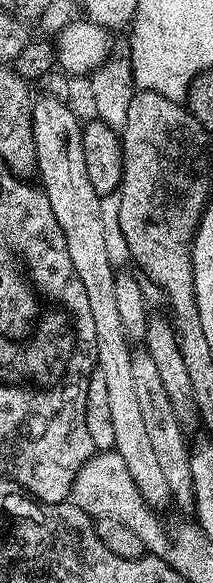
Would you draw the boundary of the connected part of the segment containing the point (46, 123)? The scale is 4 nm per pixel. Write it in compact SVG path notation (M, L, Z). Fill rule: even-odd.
M40 95L36 99L32 106L32 130L33 130L33 142L36 143L36 169L37 176L40 176L43 181L41 181L41 187L45 195L49 198L49 206L53 210L53 218L57 218L57 226L61 226L61 234L65 234L65 246L69 250L69 258L73 261L73 270L77 270L77 278L81 278L81 286L85 286L85 295L89 297L89 311L91 317L93 317L93 334L95 335L95 362L97 365L97 371L99 371L105 378L105 387L107 391L107 396L109 398L109 411L111 416L111 421L113 422L113 438L115 439L115 446L113 451L117 454L121 454L121 458L125 458L125 466L129 468L129 475L133 478L133 482L137 486L137 490L141 490L141 498L145 498L145 502L150 508L156 510L162 510L166 504L169 504L169 501L172 499L171 491L169 490L169 485L165 482L165 474L161 470L161 465L157 463L157 457L155 451L153 450L153 445L149 439L149 434L145 430L145 421L141 415L141 405L137 402L137 393L135 393L133 387L133 374L131 370L131 357L133 355L132 349L129 350L129 339L127 336L127 331L123 329L121 322L120 311L117 310L117 299L116 291L114 290L114 278L115 272L112 267L112 264L109 260L109 250L106 249L105 238L107 237L107 232L102 226L101 222L101 206L100 206L100 197L97 194L97 190L93 190L93 182L89 182L89 174L85 170L85 150L83 149L83 129L81 127L81 120L78 120L75 117L75 112L71 109L72 105L70 103L63 103L56 100L56 98L47 97L45 95Z

